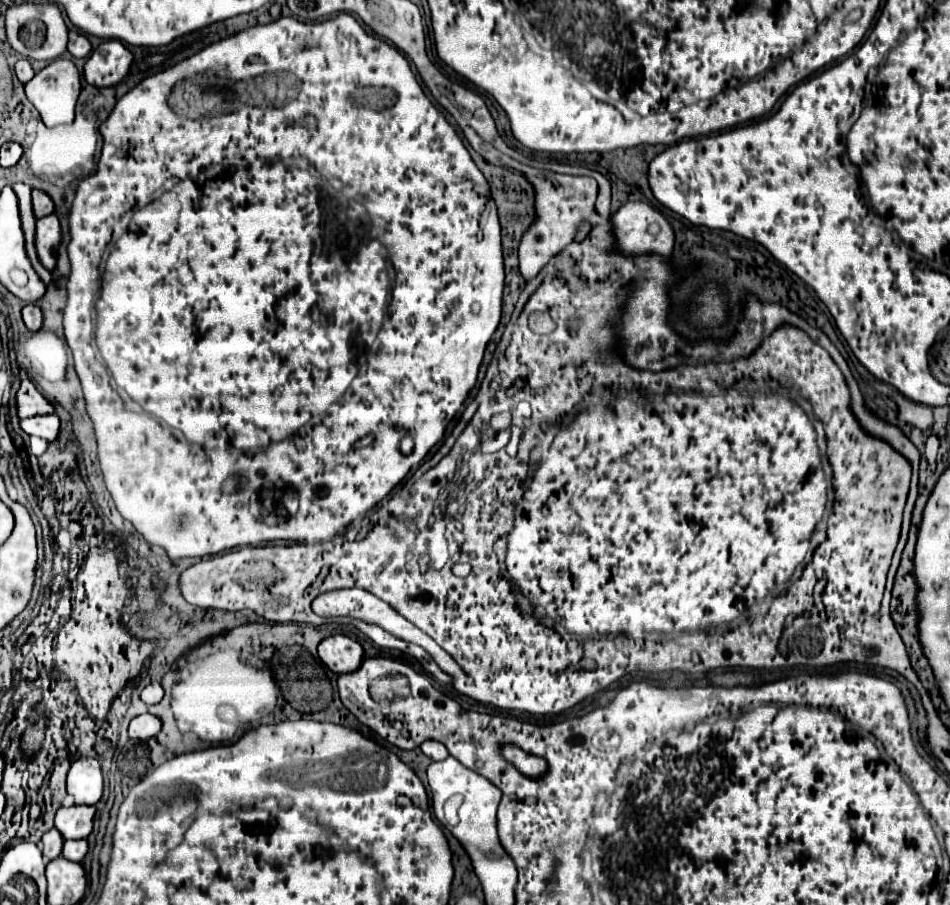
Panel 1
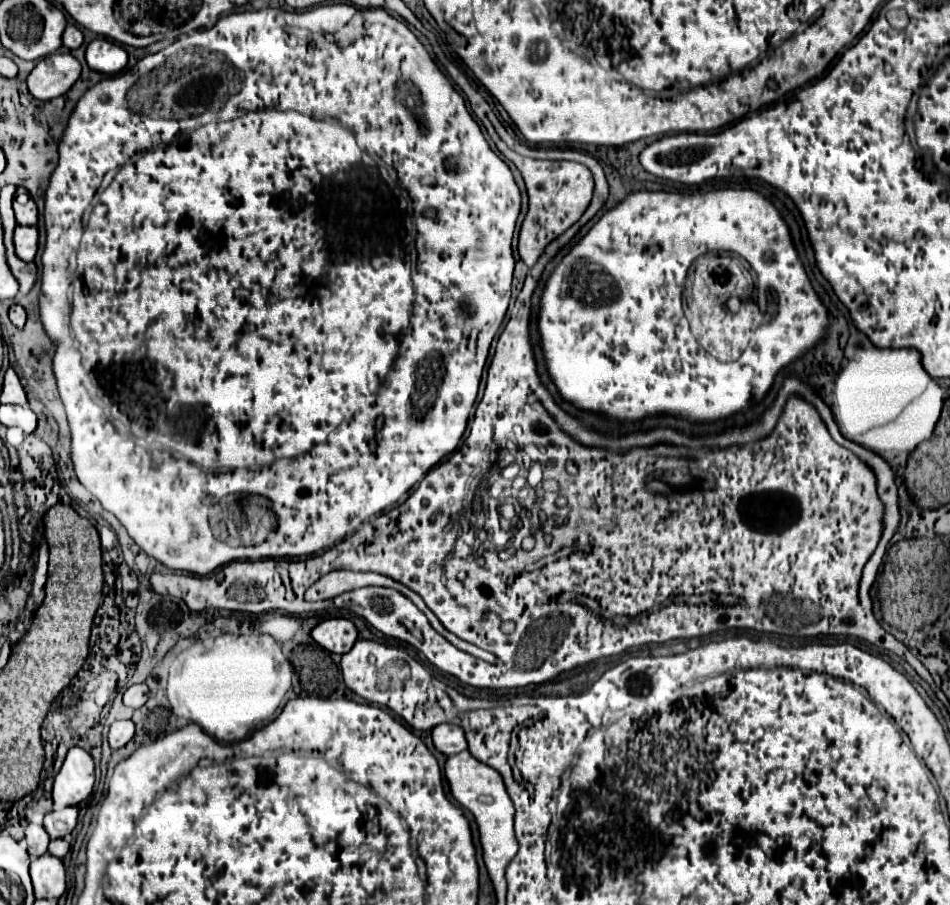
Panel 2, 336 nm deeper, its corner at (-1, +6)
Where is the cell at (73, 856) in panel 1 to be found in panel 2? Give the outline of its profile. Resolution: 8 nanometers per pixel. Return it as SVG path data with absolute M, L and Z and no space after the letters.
M53 839L49 843L49 853L59 857L59 859L63 859L67 855L67 851L69 851L69 841L67 839Z

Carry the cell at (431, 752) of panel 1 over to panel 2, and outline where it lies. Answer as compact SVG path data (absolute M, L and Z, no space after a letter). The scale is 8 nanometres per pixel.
M441 723L431 733L435 749L445 755L455 755L467 749L467 739L461 725L455 723Z

